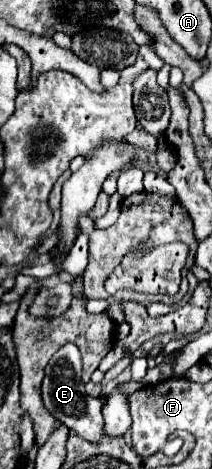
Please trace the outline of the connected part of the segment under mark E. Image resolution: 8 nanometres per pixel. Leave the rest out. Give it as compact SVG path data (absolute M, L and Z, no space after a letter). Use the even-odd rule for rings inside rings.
M65 343L63 349L59 349L51 357L51 361L45 369L41 395L43 395L43 405L61 423L65 423L69 429L73 429L77 435L81 435L83 439L87 439L91 443L99 441L101 431L103 431L101 401L99 399L89 399L89 395L85 393L85 383L81 381L81 351L77 349L77 345Z

